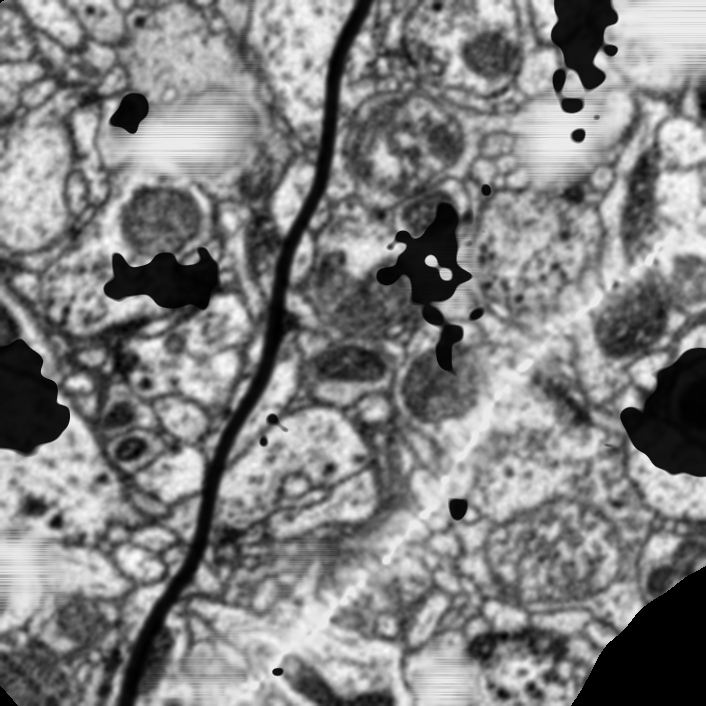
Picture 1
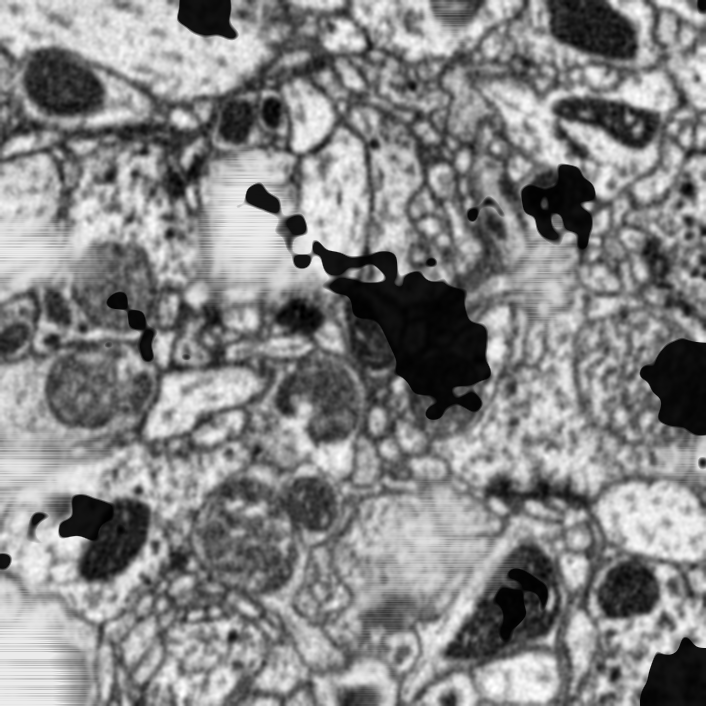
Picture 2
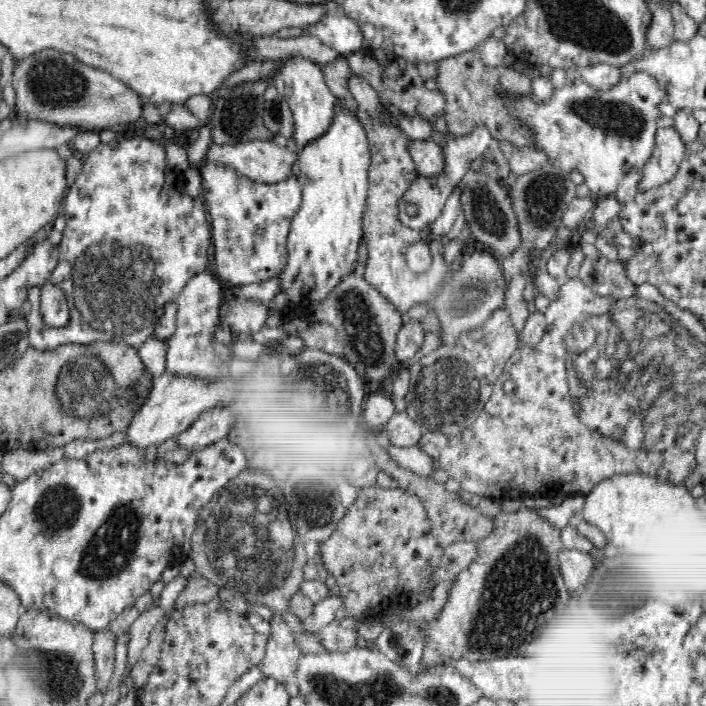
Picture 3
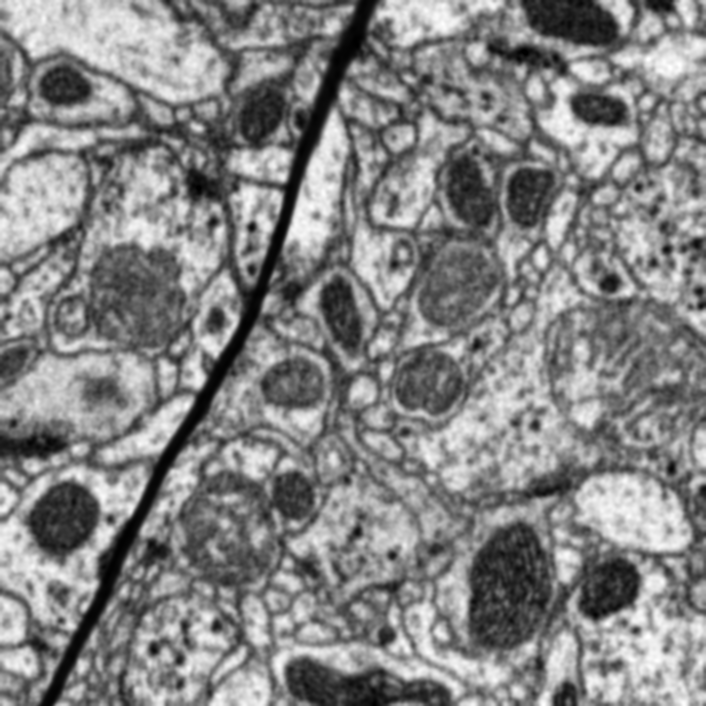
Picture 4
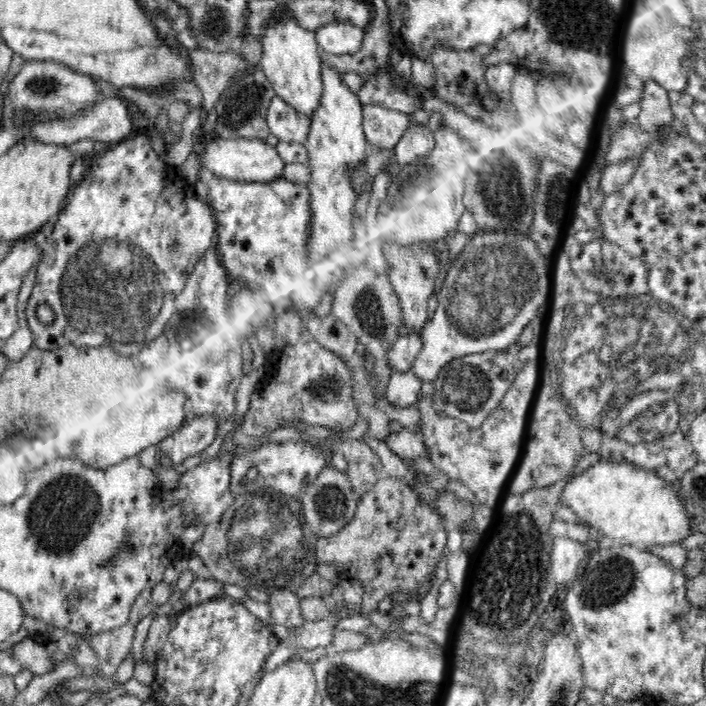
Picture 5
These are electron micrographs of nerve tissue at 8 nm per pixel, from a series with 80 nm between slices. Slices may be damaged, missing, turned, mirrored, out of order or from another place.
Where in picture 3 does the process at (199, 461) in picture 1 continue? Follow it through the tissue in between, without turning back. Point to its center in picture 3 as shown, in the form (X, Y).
(302, 83)

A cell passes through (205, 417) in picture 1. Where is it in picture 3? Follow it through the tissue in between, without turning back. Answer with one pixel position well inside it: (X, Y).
(264, 161)

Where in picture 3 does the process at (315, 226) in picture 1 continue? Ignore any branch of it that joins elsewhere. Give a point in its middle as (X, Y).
(215, 424)

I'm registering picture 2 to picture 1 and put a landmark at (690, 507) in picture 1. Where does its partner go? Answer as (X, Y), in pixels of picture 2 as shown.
(698, 508)

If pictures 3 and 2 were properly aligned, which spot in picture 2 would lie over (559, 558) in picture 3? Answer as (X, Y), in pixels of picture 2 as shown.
(559, 558)

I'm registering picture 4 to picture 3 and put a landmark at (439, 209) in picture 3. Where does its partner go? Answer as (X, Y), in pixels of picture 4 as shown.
(424, 202)

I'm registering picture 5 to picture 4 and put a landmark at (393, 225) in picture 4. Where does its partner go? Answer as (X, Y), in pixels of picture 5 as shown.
(423, 227)

